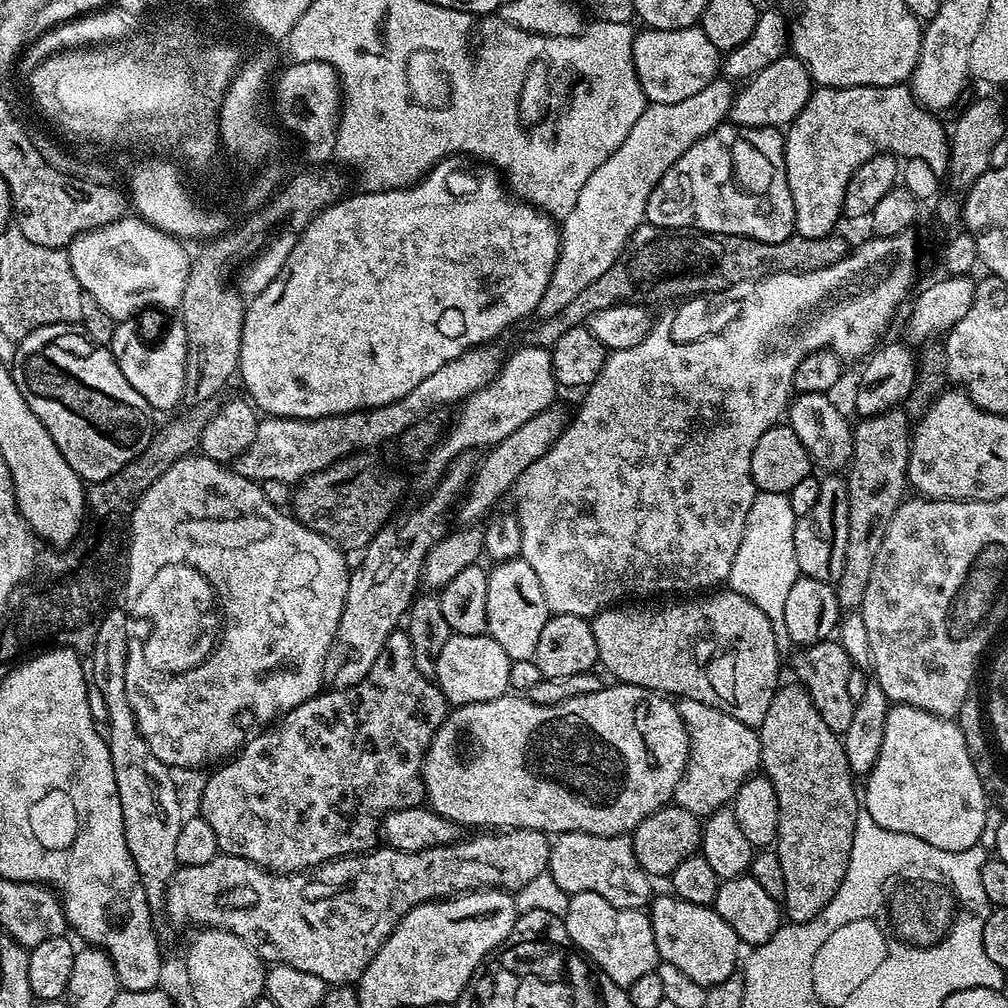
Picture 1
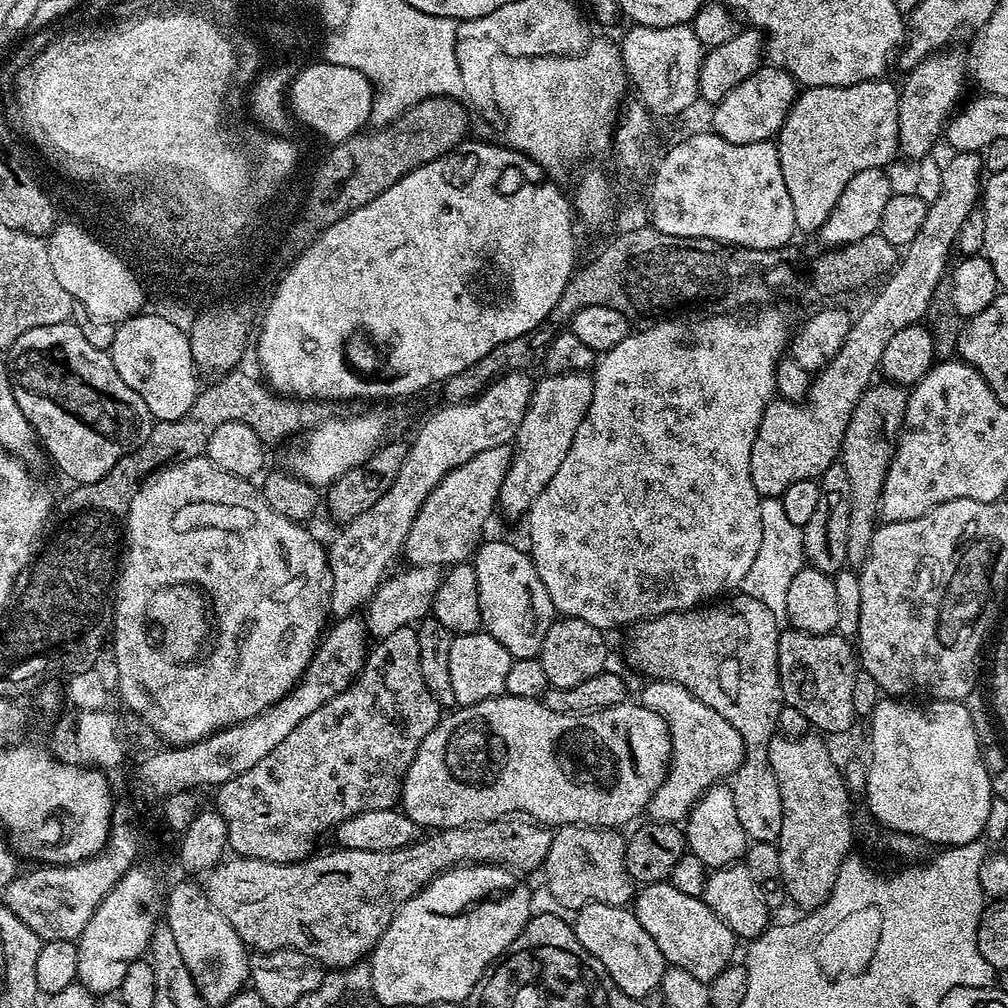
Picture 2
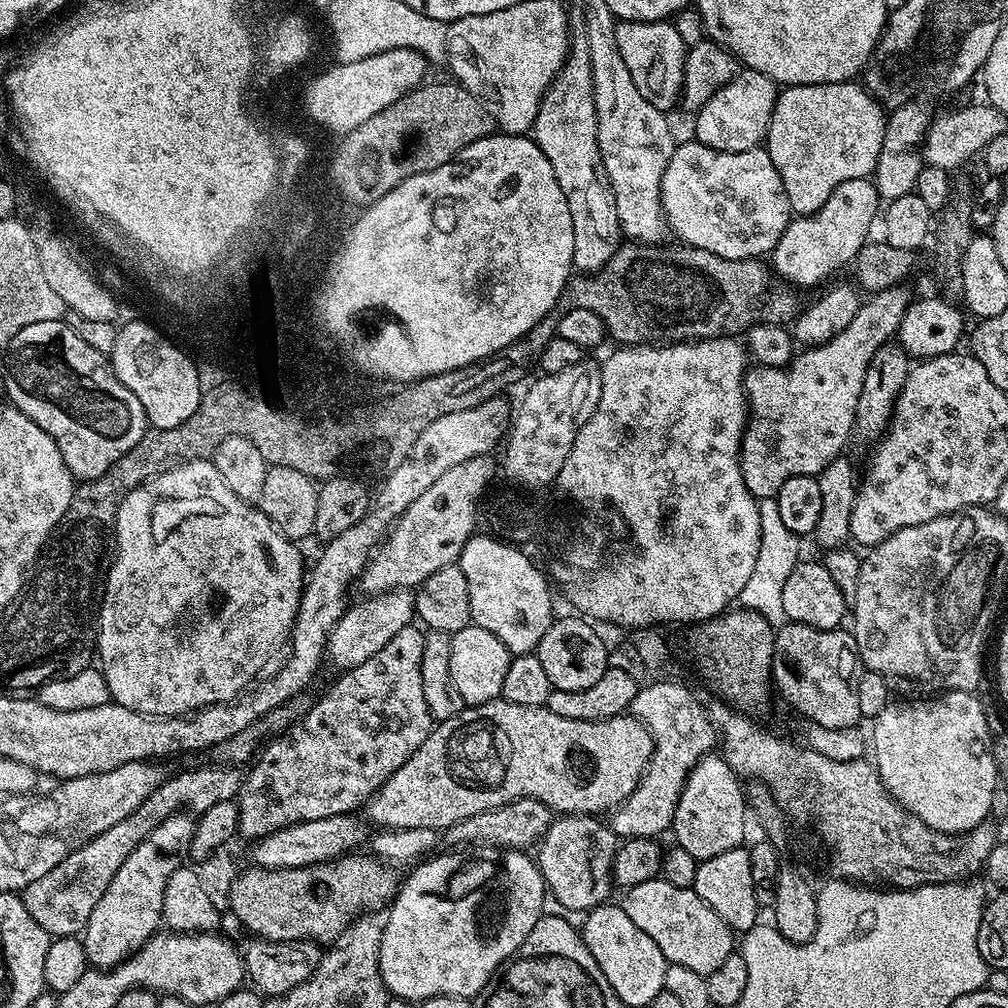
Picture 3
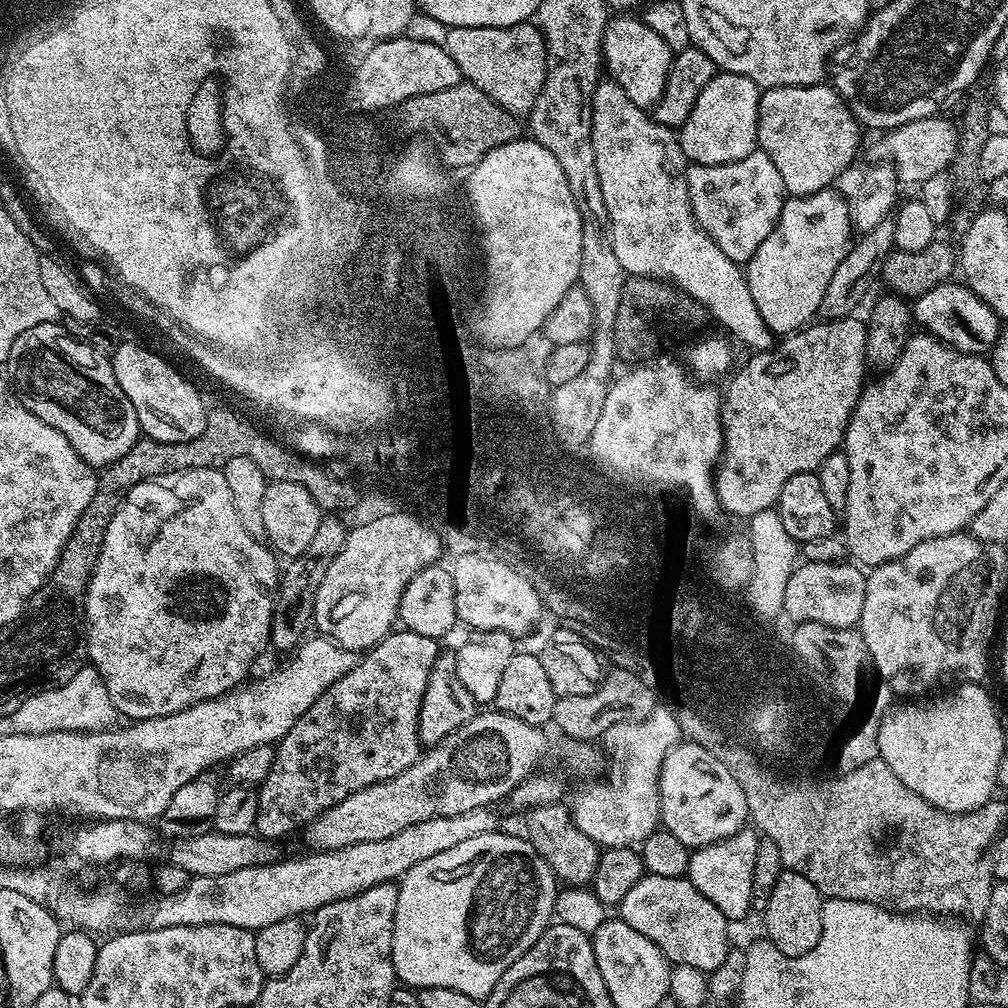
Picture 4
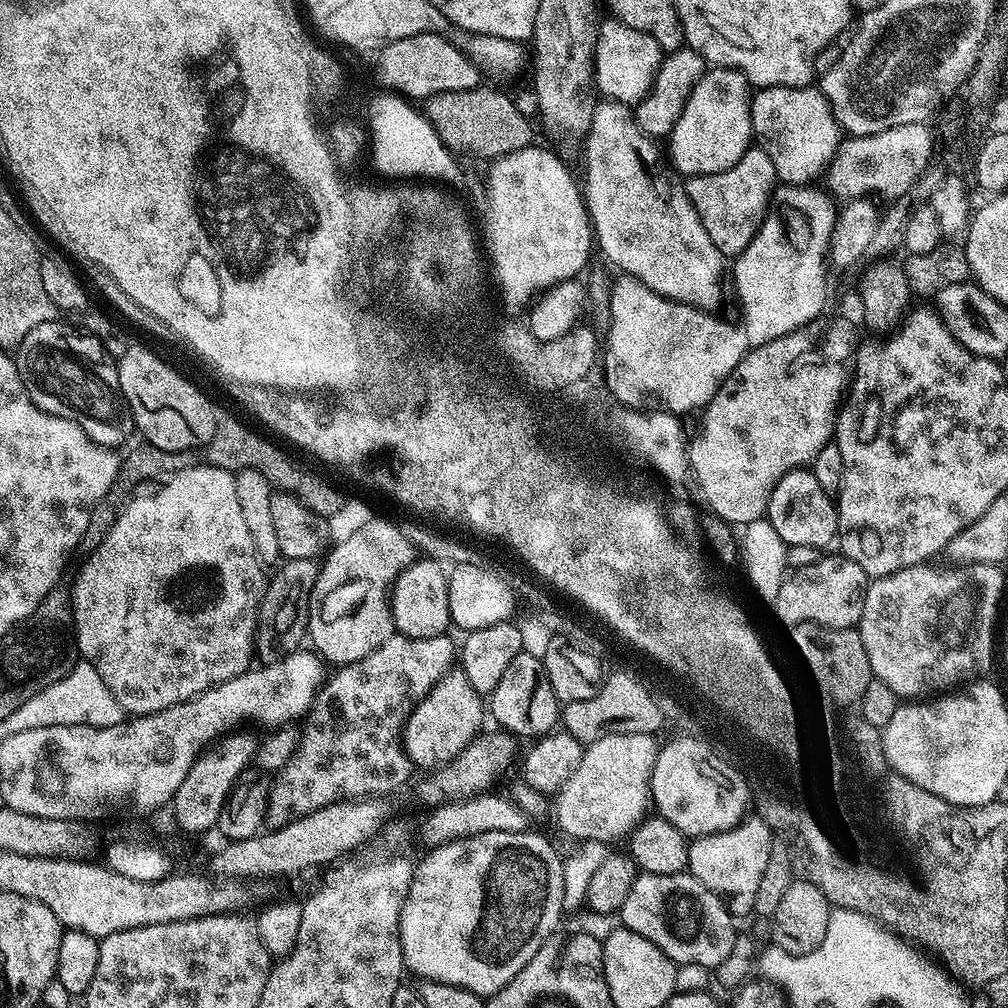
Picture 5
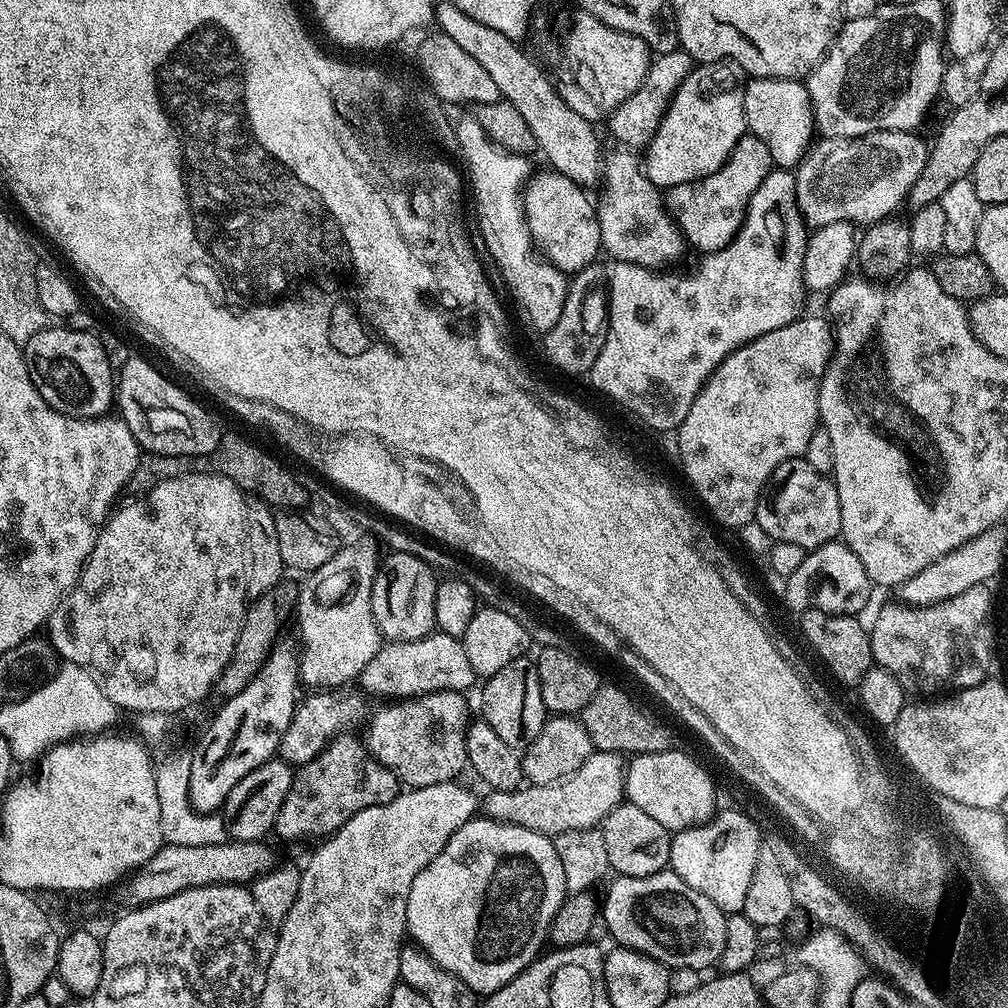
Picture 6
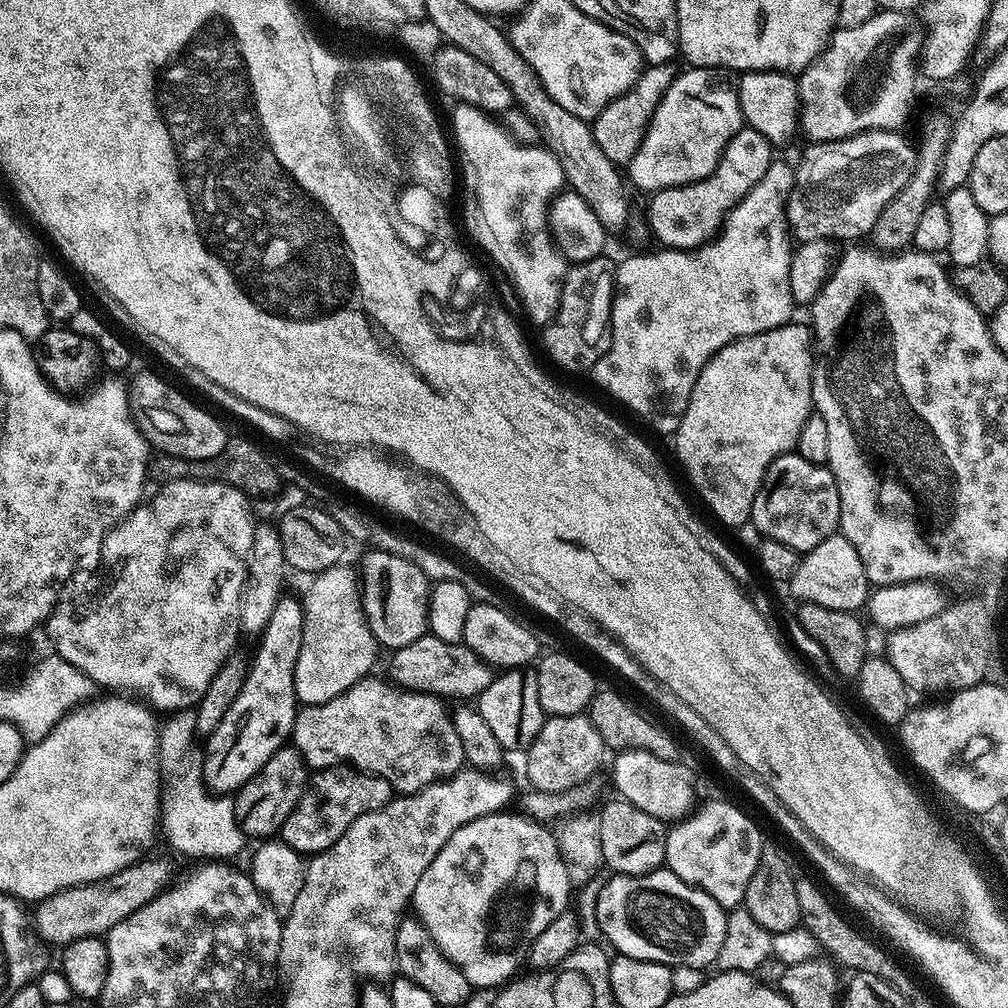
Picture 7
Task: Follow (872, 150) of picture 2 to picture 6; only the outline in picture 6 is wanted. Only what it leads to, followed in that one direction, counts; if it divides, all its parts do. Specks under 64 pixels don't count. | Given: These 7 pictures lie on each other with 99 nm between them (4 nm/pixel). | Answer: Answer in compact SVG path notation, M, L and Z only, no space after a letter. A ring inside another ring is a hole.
M765 76L749 79L744 85L744 113L747 131L766 142L766 150L770 150L770 158L777 169L795 169L808 155L814 143L816 119L807 83Z

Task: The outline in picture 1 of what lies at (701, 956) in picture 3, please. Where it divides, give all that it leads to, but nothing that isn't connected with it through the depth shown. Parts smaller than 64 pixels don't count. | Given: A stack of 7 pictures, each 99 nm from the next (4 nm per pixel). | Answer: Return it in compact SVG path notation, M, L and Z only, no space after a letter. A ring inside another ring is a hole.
M665 894L660 897L657 895L651 901L650 915L654 946L663 963L682 970L682 974L688 975L692 981L698 982L706 989L737 975L742 945L738 934L734 934L734 930L730 930L730 926L722 922L715 907L694 906L694 902L686 902L674 895Z

